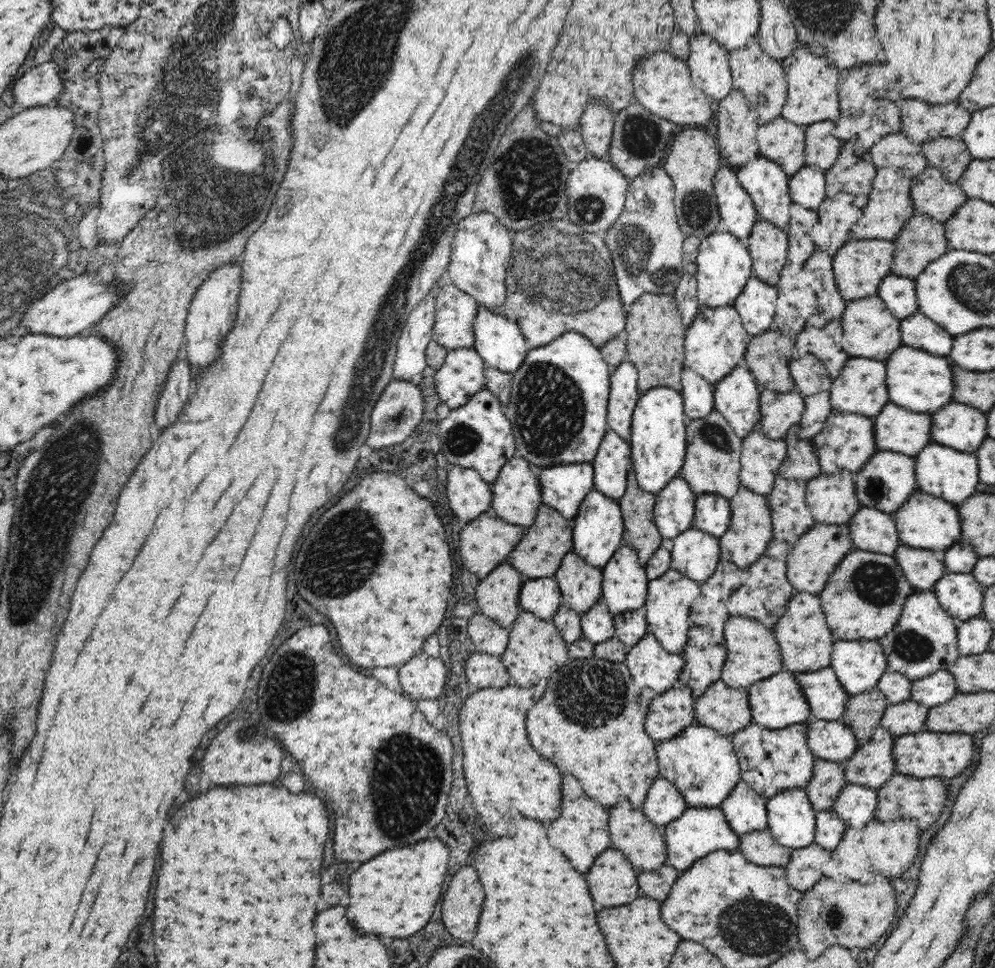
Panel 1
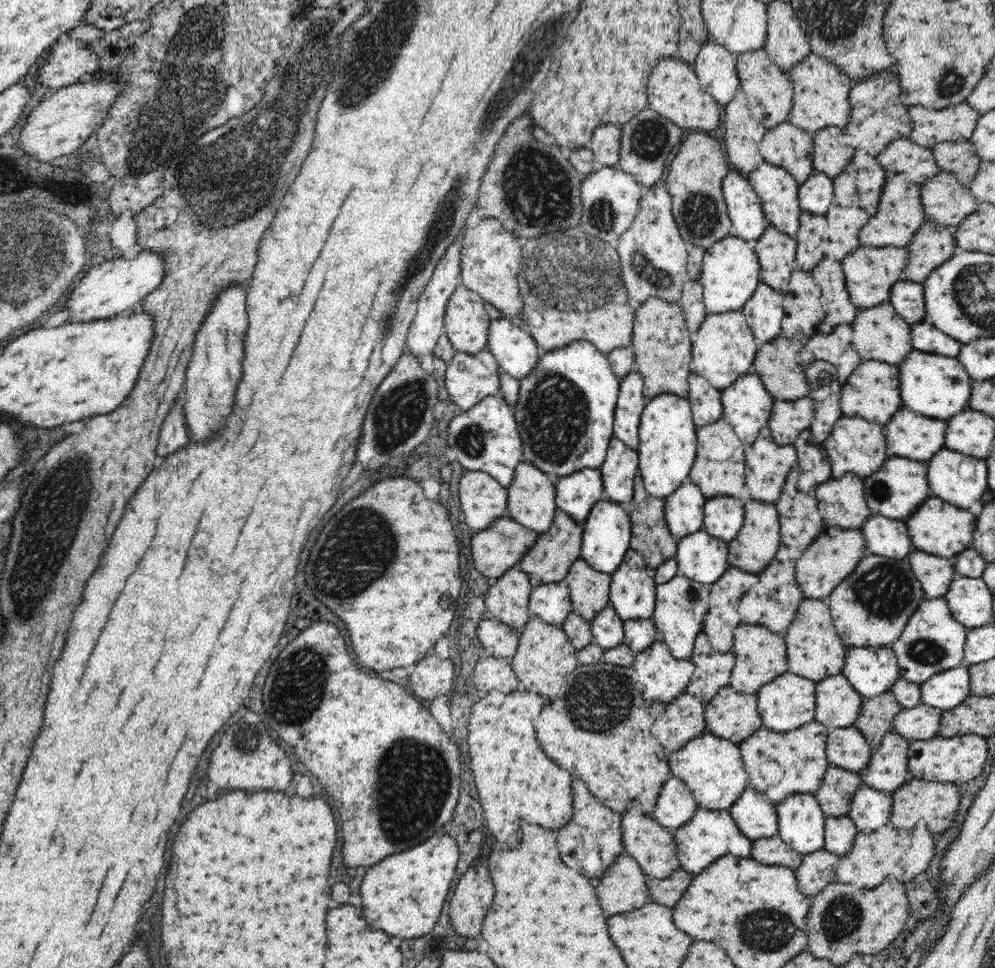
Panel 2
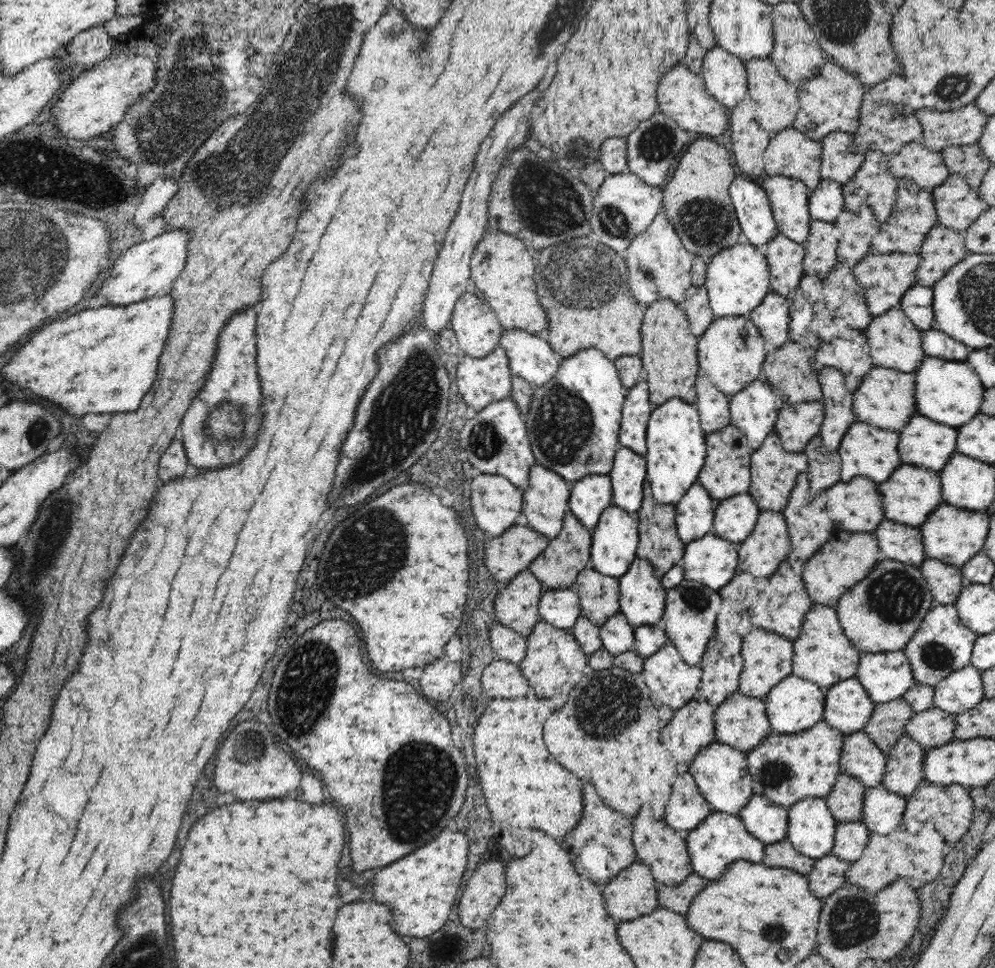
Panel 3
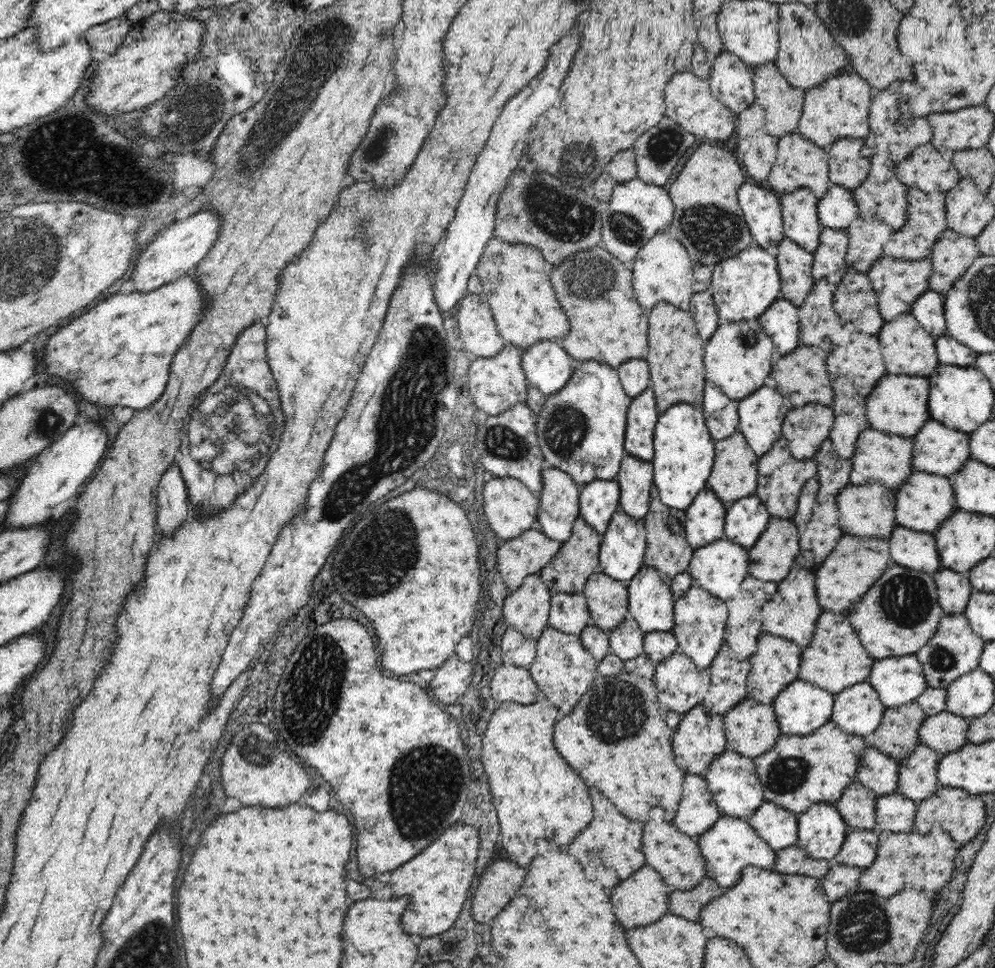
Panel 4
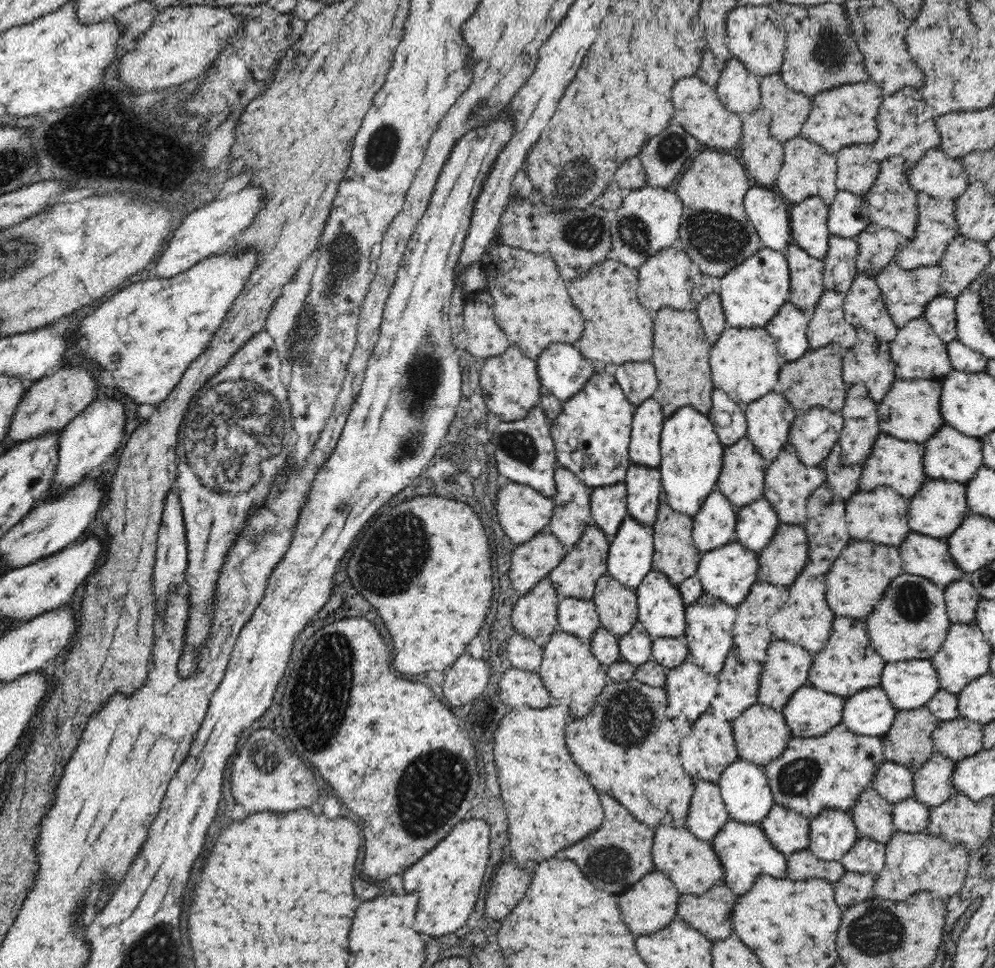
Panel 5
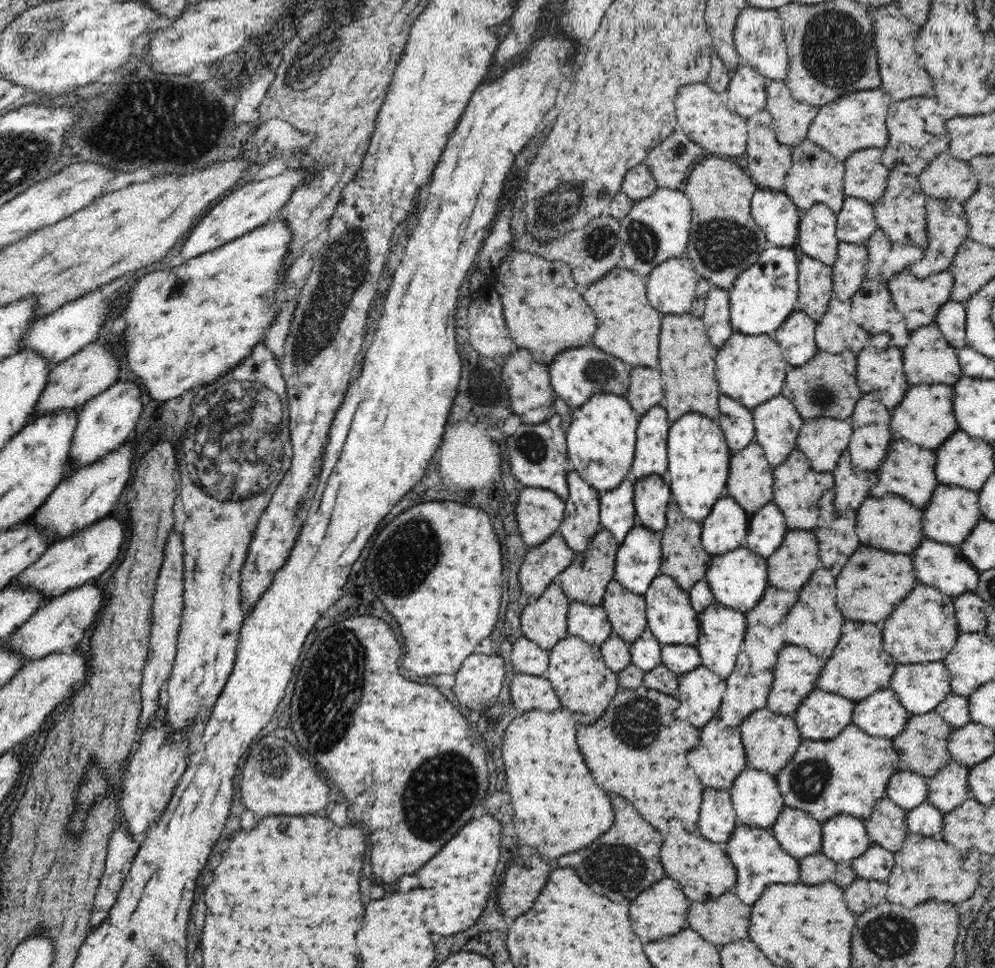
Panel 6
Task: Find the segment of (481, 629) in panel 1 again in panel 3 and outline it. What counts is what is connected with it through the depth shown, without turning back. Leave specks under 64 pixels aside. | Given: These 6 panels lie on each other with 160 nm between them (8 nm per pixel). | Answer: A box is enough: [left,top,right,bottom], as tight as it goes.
[490,622,527,665]

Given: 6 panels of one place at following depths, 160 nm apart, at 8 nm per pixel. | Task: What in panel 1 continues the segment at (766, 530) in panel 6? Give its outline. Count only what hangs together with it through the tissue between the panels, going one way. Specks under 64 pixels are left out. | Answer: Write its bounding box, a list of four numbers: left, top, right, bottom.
[694,494,732,538]

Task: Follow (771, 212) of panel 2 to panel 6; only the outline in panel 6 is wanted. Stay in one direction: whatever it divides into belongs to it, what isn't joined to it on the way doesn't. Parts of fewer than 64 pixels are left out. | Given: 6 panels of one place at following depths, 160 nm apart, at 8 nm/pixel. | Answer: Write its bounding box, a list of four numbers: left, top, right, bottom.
[798,204,840,267]

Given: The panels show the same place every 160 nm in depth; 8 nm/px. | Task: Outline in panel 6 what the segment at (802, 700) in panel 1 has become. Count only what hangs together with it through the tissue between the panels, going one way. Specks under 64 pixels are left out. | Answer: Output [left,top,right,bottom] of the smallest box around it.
[792,690,854,740]

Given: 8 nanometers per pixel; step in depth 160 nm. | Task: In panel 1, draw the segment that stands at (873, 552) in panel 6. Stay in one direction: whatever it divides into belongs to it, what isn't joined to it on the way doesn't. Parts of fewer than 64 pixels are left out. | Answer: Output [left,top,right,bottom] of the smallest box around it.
[787,523,857,596]

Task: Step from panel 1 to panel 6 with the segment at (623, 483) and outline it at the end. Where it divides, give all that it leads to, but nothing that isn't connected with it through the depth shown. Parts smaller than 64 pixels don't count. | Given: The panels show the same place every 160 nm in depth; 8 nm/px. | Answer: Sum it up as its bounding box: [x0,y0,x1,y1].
[634,475,673,532]

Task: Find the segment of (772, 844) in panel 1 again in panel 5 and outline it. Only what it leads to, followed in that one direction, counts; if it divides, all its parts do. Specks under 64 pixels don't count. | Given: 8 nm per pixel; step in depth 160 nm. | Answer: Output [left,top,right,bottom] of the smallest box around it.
[787,848,845,883]

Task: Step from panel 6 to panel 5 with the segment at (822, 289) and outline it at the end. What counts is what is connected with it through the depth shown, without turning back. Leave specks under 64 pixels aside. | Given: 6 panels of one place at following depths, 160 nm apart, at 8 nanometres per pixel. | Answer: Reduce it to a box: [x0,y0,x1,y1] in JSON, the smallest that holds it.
[784,244,825,313]

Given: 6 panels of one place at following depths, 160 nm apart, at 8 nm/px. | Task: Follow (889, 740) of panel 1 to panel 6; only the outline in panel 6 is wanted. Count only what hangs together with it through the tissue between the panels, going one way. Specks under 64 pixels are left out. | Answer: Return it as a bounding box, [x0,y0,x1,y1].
[925,761,974,814]

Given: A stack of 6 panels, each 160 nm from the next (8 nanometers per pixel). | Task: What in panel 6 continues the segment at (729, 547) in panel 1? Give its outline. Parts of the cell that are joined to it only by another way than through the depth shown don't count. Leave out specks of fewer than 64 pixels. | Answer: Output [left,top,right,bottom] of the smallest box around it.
[767,530,820,591]

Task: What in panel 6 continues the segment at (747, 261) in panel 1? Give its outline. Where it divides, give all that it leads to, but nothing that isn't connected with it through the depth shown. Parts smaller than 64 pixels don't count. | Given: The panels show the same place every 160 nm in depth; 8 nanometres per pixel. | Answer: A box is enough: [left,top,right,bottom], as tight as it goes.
[728,245,798,335]

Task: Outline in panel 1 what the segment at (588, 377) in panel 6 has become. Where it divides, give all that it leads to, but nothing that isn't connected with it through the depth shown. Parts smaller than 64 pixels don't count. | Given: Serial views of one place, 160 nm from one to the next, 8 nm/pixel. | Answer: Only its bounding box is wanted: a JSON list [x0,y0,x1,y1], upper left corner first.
[473,306,530,374]

